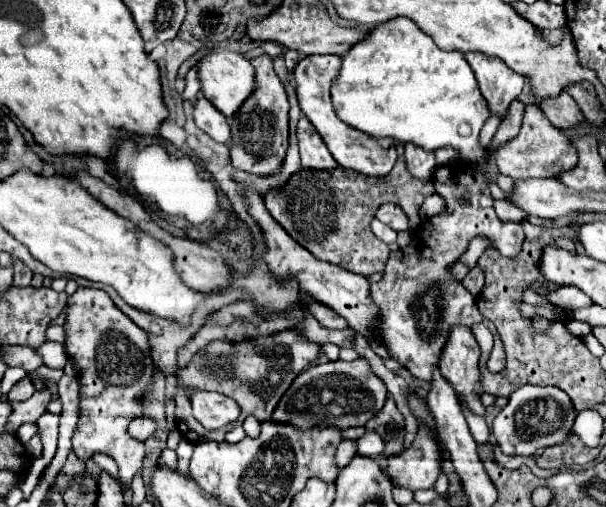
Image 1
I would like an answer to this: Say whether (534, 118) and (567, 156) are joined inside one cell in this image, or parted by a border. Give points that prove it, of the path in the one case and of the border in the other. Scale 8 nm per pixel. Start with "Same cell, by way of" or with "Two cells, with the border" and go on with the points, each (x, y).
Same cell, by way of (554, 137)

